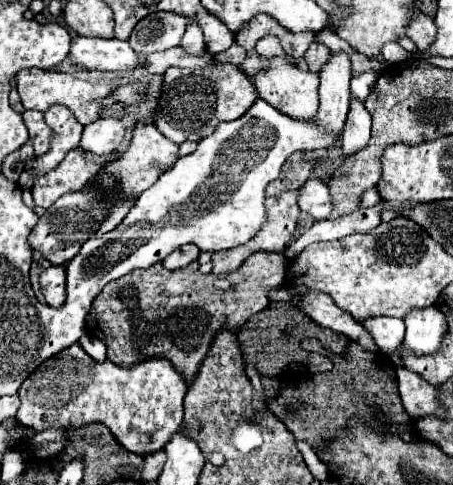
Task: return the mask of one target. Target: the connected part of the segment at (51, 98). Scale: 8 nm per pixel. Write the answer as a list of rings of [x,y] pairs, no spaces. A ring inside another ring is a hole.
[[[38,68],[23,69],[16,74],[16,82],[18,82],[18,94],[20,94],[20,100],[22,100],[22,106],[26,110],[40,110],[40,112],[46,112],[52,104],[64,104],[68,106],[76,120],[80,124],[90,124],[90,122],[96,122],[100,120],[100,112],[102,112],[102,106],[98,104],[100,98],[108,98],[114,90],[114,84],[108,82],[108,80],[102,80],[102,82],[86,82],[86,80],[78,80],[68,73],[56,72],[54,70],[42,70]]]

